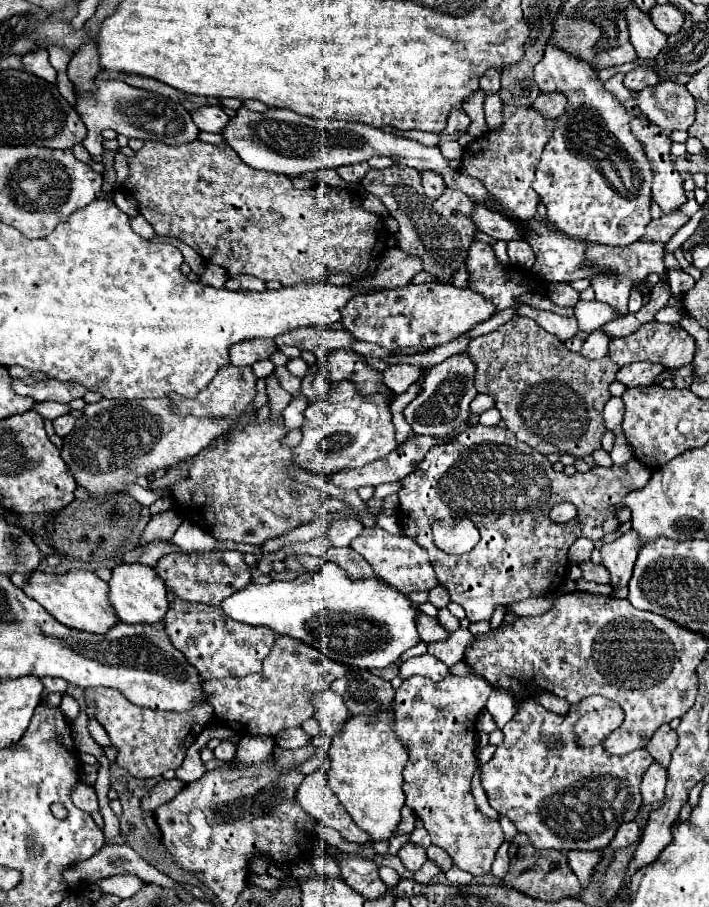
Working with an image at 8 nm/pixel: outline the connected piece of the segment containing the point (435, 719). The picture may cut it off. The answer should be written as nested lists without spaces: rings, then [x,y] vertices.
[[[448,675],[446,679],[432,683],[428,677],[408,677],[402,687],[396,689],[396,735],[408,745],[410,759],[404,767],[404,793],[406,805],[424,821],[424,829],[430,833],[432,843],[448,851],[456,867],[472,873],[474,877],[490,873],[494,855],[504,843],[504,833],[498,821],[488,819],[472,799],[470,779],[477,767],[476,731],[474,721],[490,697],[492,687],[482,677],[456,677]]]

